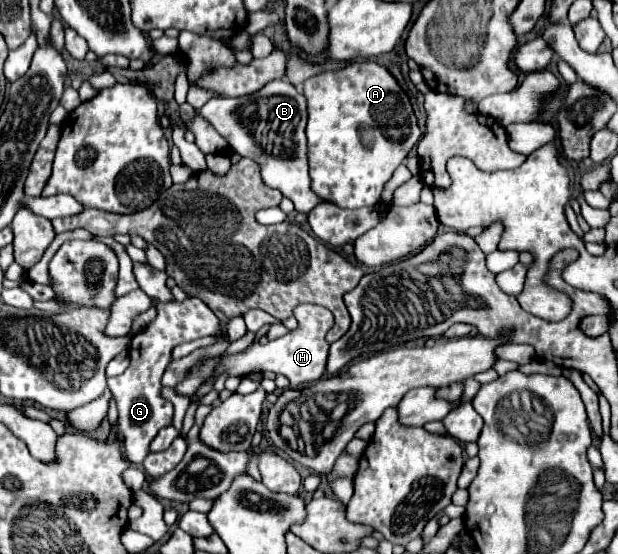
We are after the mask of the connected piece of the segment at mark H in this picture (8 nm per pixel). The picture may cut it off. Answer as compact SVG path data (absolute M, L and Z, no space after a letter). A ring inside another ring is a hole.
M300 304L293 313L298 322L296 330L290 330L286 336L280 336L280 338L270 340L266 344L250 344L246 350L242 350L238 354L202 358L200 364L196 364L188 372L188 376L176 386L176 394L192 398L208 380L218 380L218 376L222 376L222 374L240 376L240 378L254 374L254 372L284 374L290 380L290 388L300 388L300 386L318 382L326 372L326 360L328 360L330 344L326 342L324 336L332 328L334 316L326 308L315 304Z

